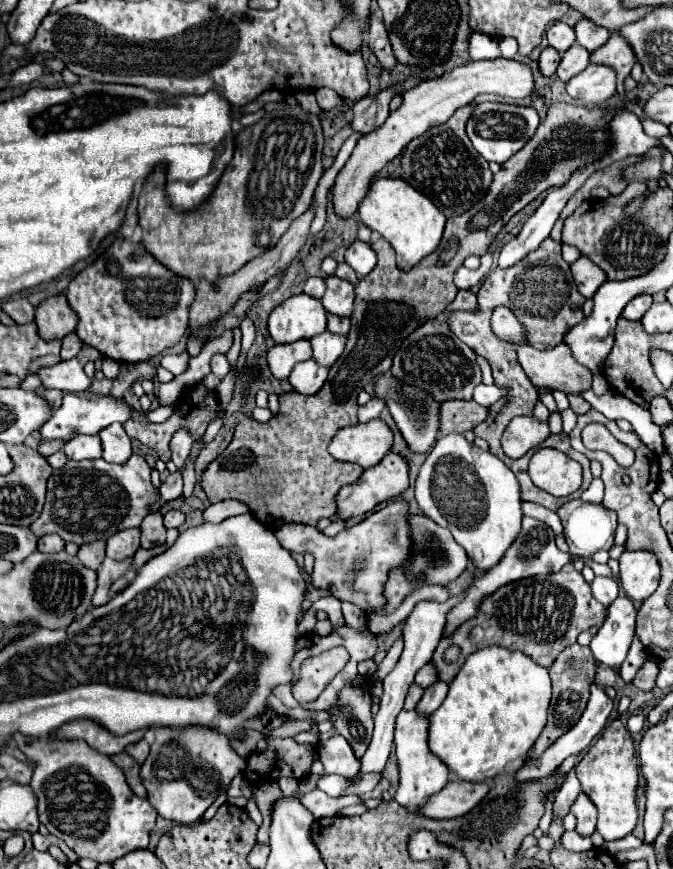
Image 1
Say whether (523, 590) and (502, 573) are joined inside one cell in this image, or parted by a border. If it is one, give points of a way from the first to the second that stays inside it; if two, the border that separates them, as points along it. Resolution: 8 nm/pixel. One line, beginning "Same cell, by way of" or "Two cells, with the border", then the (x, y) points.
Two cells, with the border (486, 596), (495, 593), (496, 589), (499, 589), (500, 587), (502, 587), (502, 585), (507, 585), (512, 581), (524, 580), (528, 577), (547, 576)

